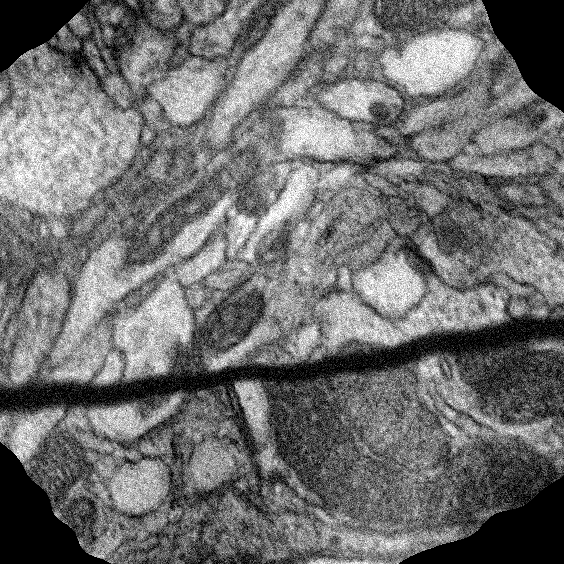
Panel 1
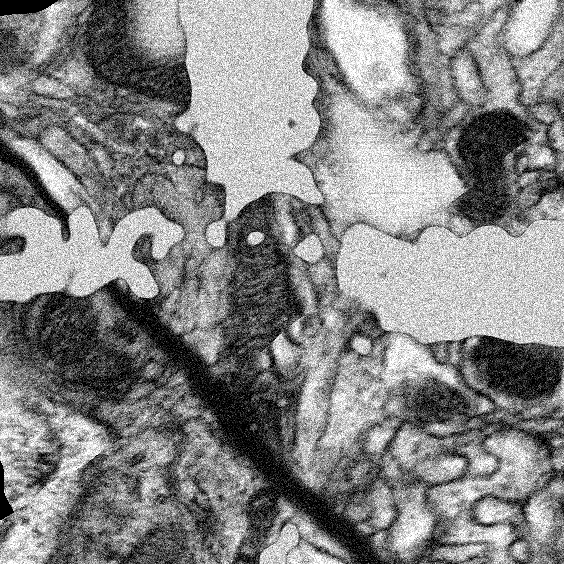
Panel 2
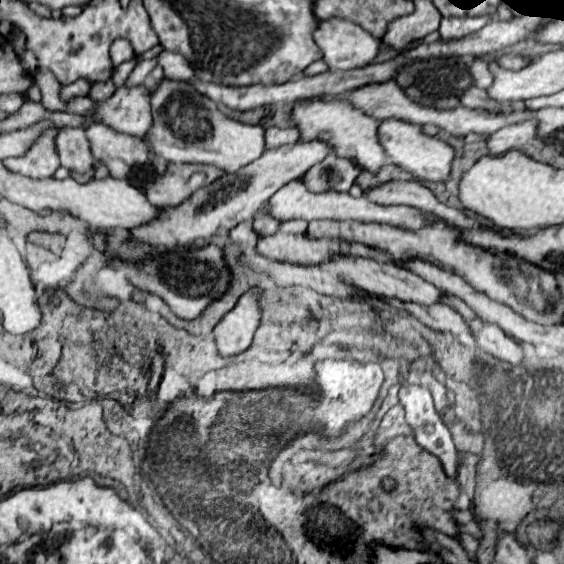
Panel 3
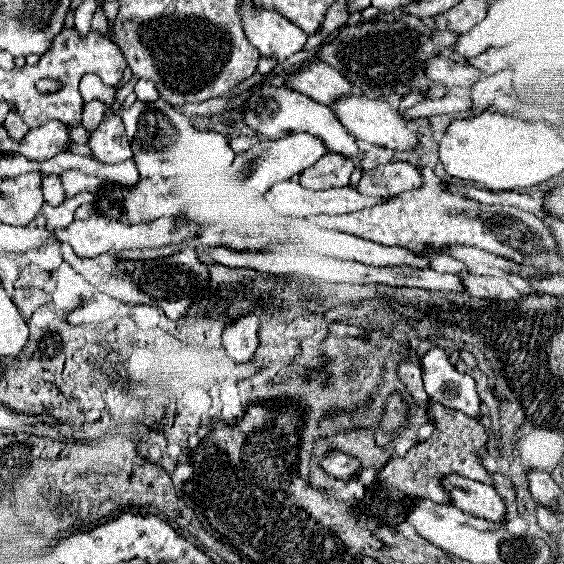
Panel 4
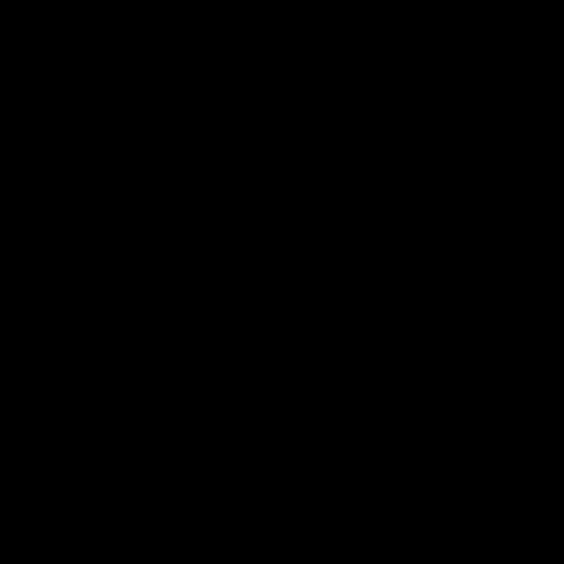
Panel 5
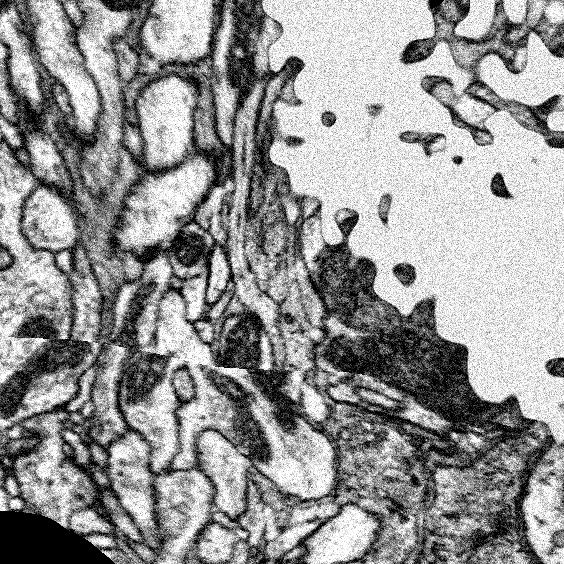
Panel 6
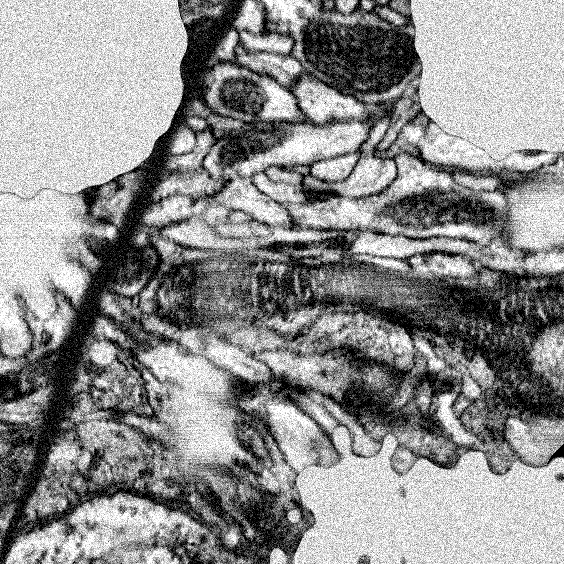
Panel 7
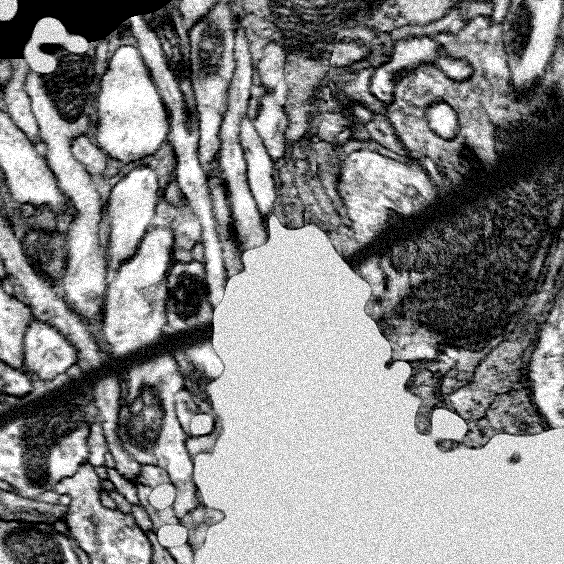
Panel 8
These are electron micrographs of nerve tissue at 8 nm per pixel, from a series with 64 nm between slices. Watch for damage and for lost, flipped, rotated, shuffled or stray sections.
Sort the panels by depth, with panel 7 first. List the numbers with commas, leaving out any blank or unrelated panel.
7, 2, 4, 3, 8, 6, 1

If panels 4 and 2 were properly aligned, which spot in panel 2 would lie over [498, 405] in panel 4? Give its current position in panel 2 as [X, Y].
[129, 103]

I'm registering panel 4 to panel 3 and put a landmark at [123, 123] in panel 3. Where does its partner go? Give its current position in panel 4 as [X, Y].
[99, 157]

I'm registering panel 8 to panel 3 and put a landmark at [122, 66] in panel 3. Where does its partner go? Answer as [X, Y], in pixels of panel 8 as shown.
[115, 494]

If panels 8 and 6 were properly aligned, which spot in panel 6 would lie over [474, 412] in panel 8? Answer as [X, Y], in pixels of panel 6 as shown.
[454, 493]

